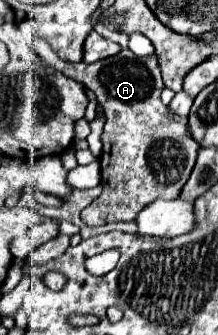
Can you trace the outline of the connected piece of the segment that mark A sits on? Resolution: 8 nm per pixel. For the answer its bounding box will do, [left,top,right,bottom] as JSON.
[31,38,199,226]

